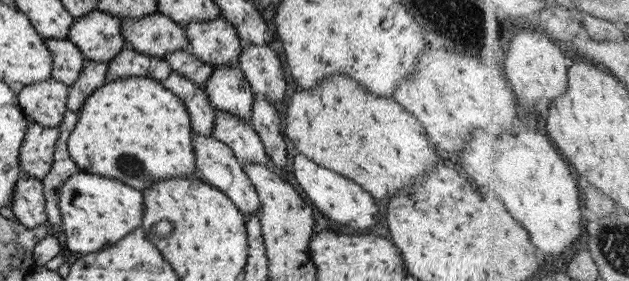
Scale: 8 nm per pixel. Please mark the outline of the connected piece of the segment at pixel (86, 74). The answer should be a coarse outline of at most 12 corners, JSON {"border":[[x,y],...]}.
{"border":[[85,59],[67,87],[66,108],[78,112],[106,82],[106,63]]}

